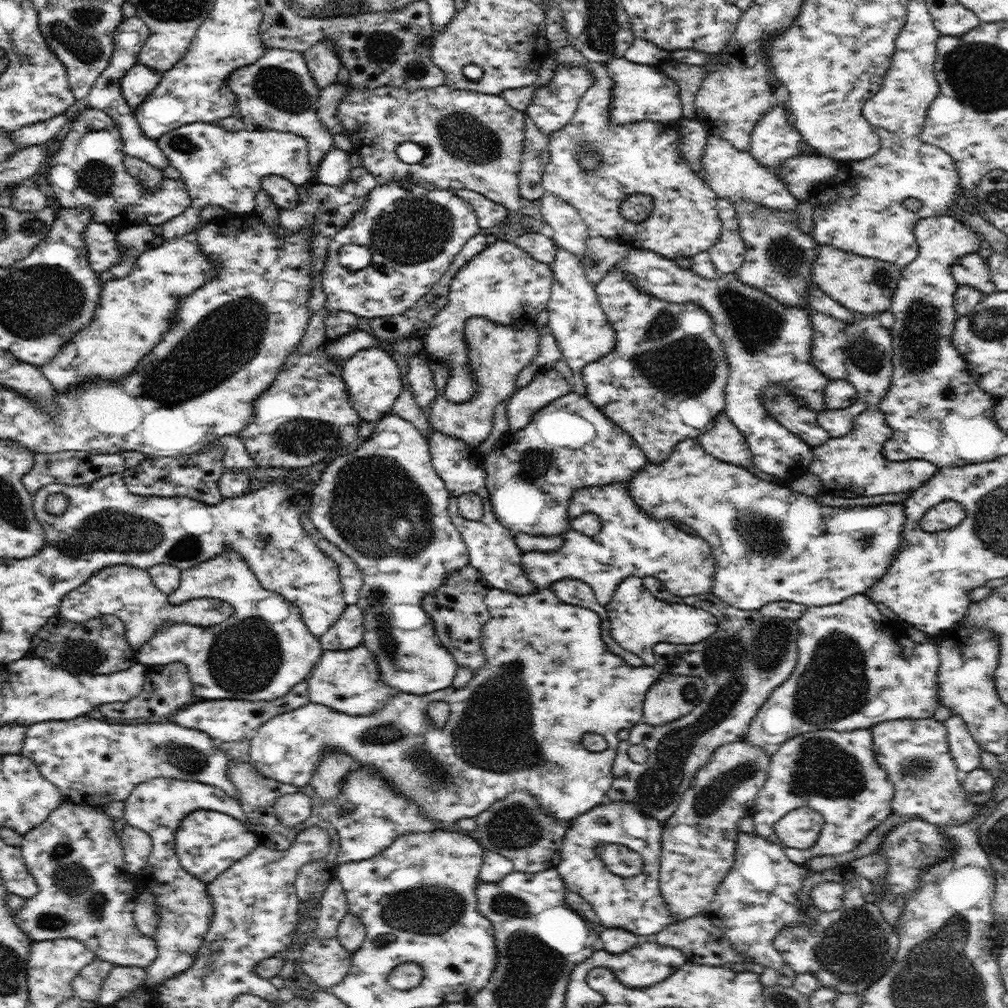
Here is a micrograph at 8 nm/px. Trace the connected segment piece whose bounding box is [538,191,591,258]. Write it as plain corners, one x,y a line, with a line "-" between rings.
545,193
538,199
544,222
554,229
553,242
581,258
586,252
590,229
578,209
558,198
554,193

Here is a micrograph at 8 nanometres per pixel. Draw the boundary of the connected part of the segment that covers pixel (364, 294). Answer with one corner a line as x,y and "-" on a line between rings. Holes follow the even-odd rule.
388,182
370,191
361,212
352,213
352,217
328,244
328,257
322,267
322,288
327,296
326,306
332,310
344,310
362,318
382,316
400,316
410,310
449,269
454,257
462,246
477,236
482,228
477,221
474,208
461,199
455,191
426,190
412,182
-
346,244
358,244
370,250
370,265
360,270
351,271
340,264
338,251

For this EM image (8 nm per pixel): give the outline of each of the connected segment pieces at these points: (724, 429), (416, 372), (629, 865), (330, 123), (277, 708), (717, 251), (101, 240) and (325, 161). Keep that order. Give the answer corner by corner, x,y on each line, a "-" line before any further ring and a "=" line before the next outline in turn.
724,411
716,415
716,422
712,429
706,433
697,436
702,444
702,448
708,454
722,459
724,462
744,467
748,471
753,472
756,477
768,482
783,485
780,478
771,474
766,474
754,466
752,462
752,452
744,438
744,434
736,428
736,425
724,414
=
421,353
409,357
408,384
412,388
414,398
420,409
438,396
432,371
427,364
427,355
=
598,844
597,852
610,872
622,878
640,874
644,868
644,858
640,853
622,844
=
334,80
330,86
320,91
319,100
317,101
317,118
323,126
333,135
342,134
343,129
336,117
337,105
346,95
347,82
=
306,679
292,686
284,696
274,700
256,700
256,702
242,702
242,700
218,699
210,702
196,702
192,706
185,706
176,714
173,722
191,729
202,730
212,738
220,738
222,742
240,742
249,738
258,727
276,714
284,714
296,710
309,702
308,681
=
718,197
718,218
721,220
721,234
709,252
718,274
736,273
745,259
746,246
740,237
740,222
732,200
=
93,220
86,227
84,243
90,267
97,273
110,271
112,266
116,266
124,258
124,249
120,247
116,233
100,221
=
332,148
324,155
315,175
316,181
330,186
340,186
348,181
351,172
349,152

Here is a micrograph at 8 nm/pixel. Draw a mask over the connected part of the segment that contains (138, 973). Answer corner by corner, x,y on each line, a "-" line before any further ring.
114,965
108,977
102,982
100,997
96,1000
100,1005
115,1004
124,992
132,992
145,984
147,972
139,966

